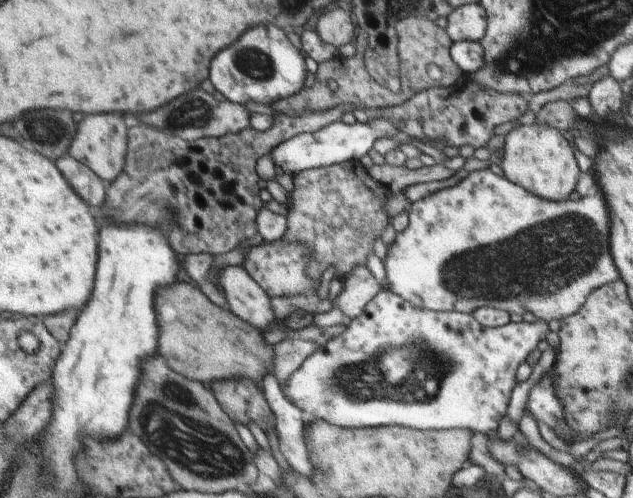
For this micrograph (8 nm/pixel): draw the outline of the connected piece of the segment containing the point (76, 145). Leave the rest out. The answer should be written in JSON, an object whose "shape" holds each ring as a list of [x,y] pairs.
{"shape":[[[98,114],[88,116],[78,130],[77,137],[71,146],[74,157],[85,162],[109,184],[122,178],[129,156],[129,130],[131,122],[124,120],[122,114]]]}

